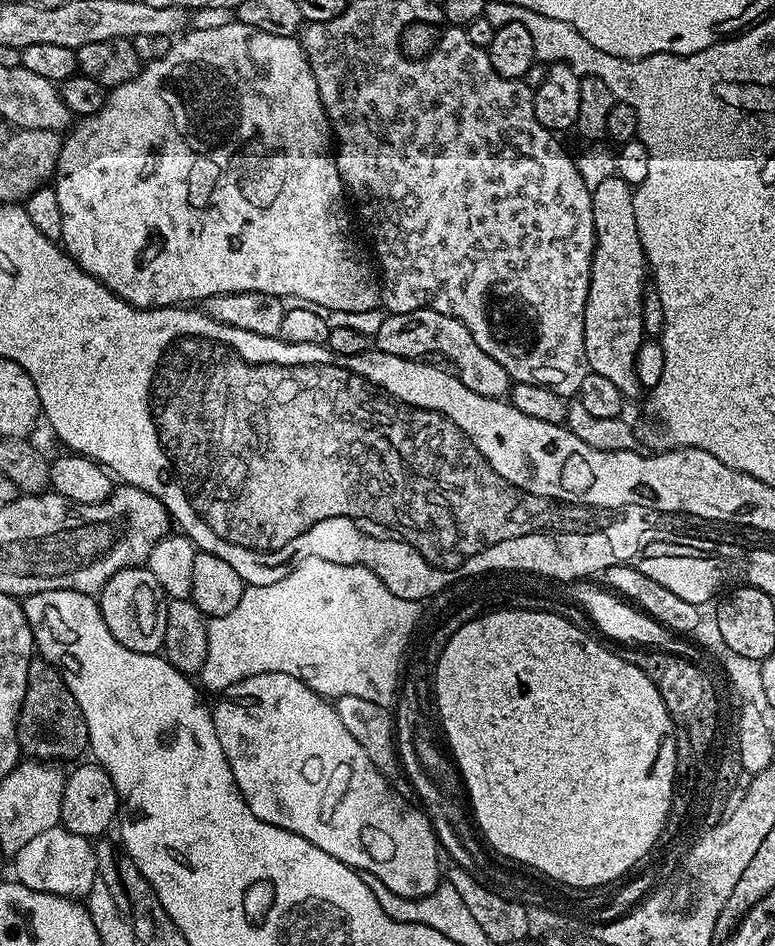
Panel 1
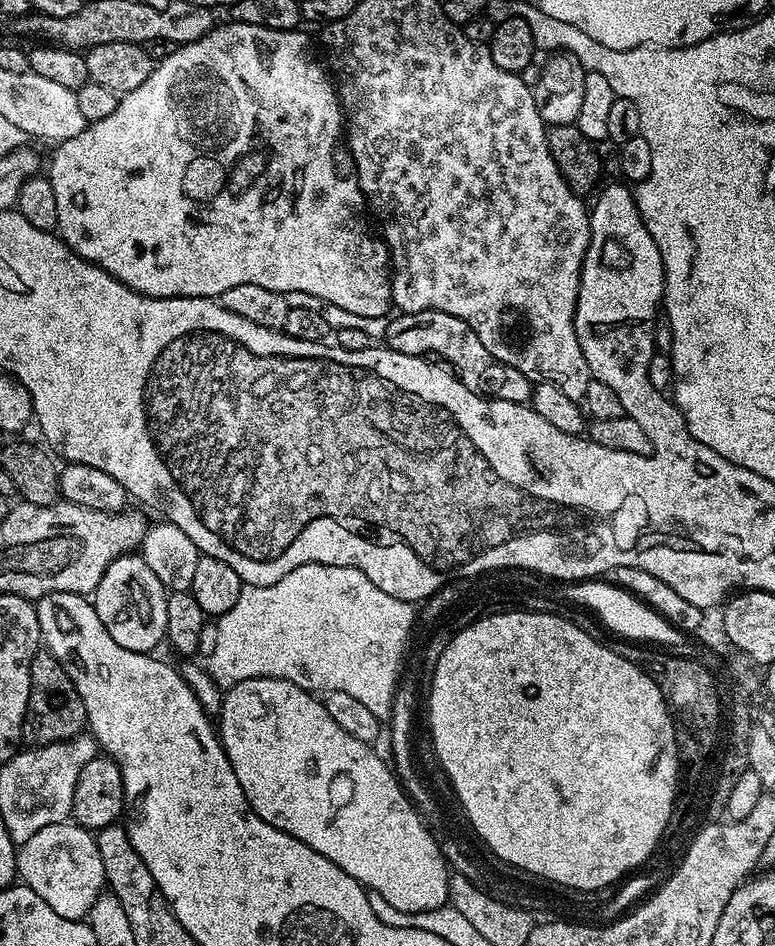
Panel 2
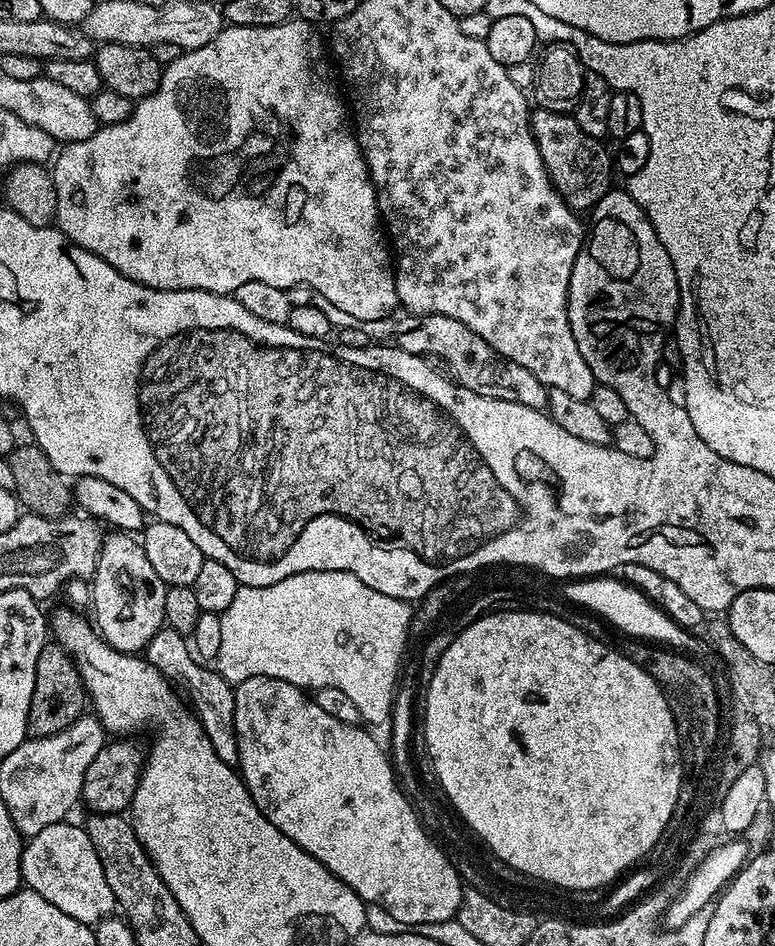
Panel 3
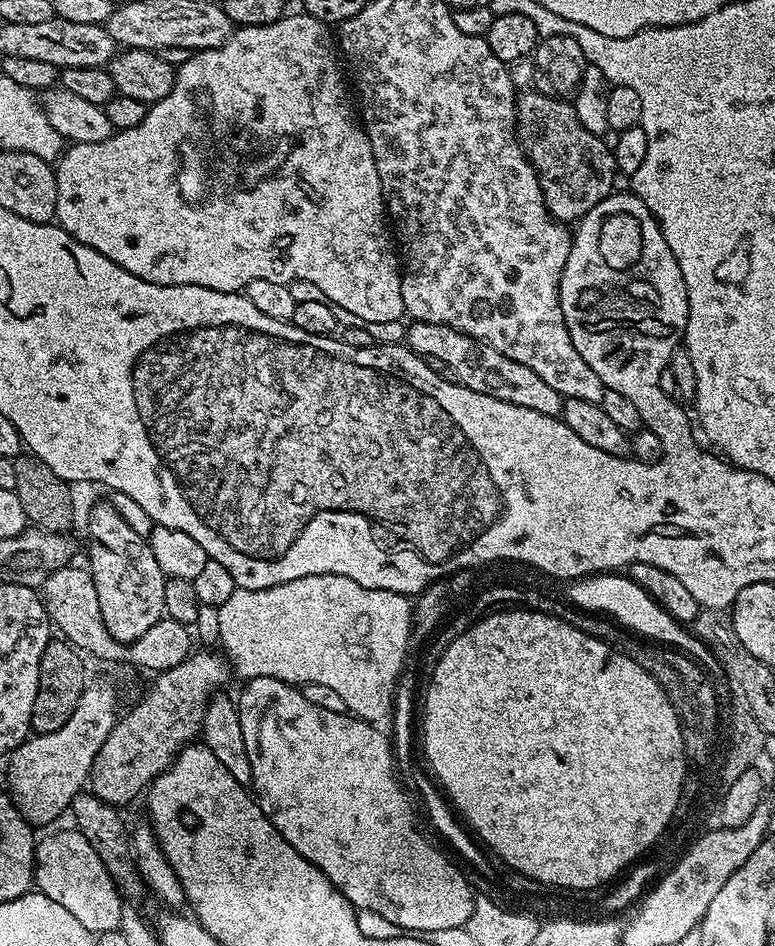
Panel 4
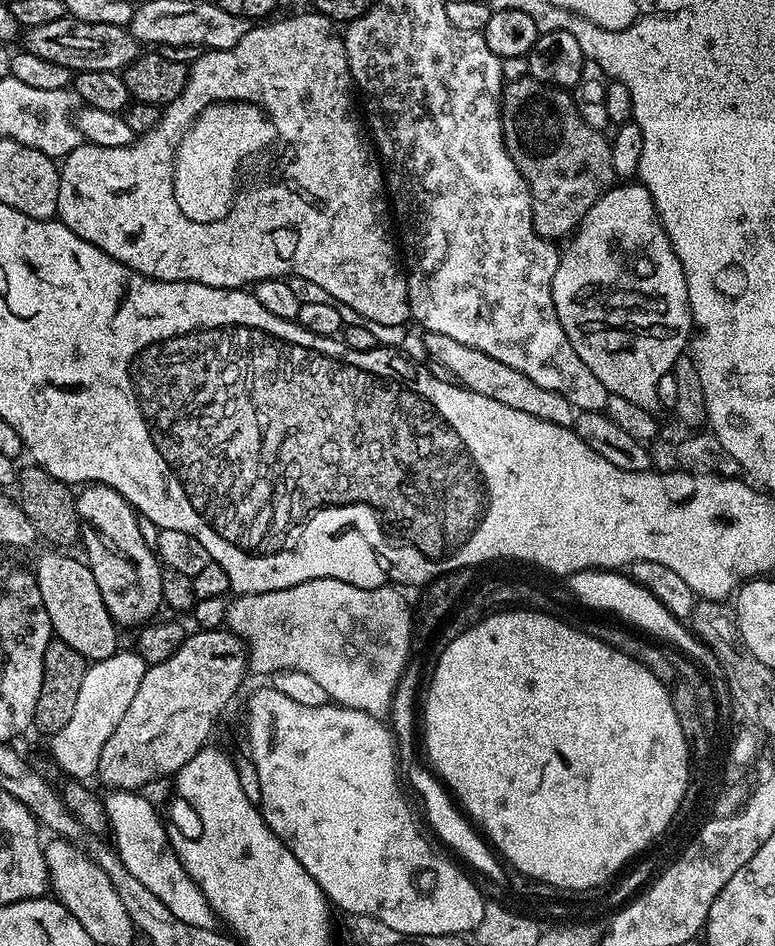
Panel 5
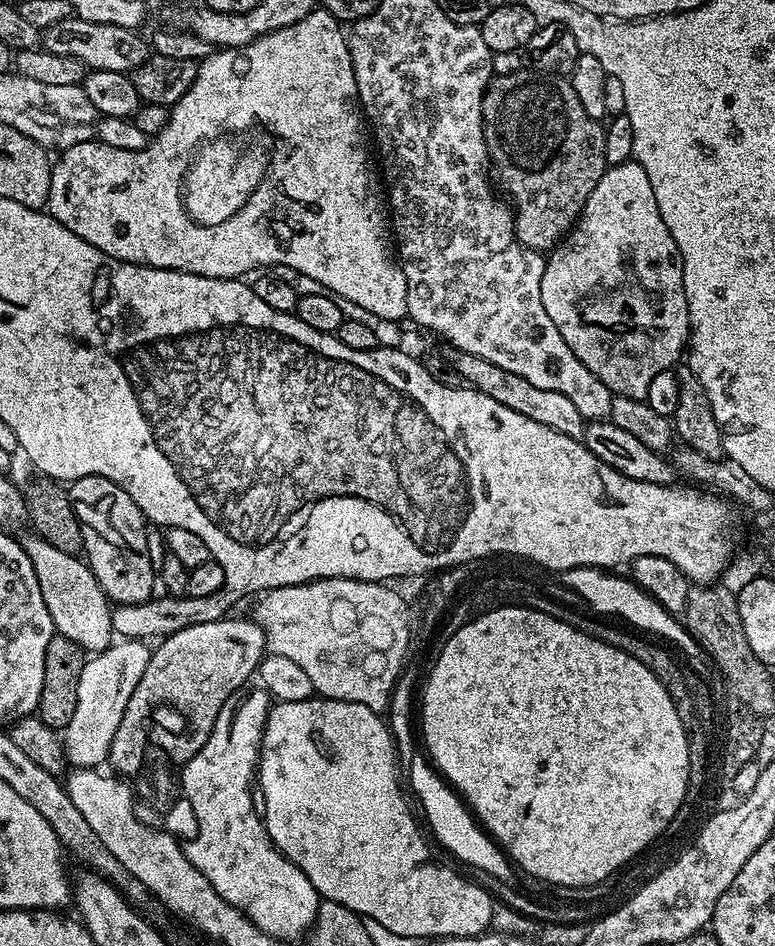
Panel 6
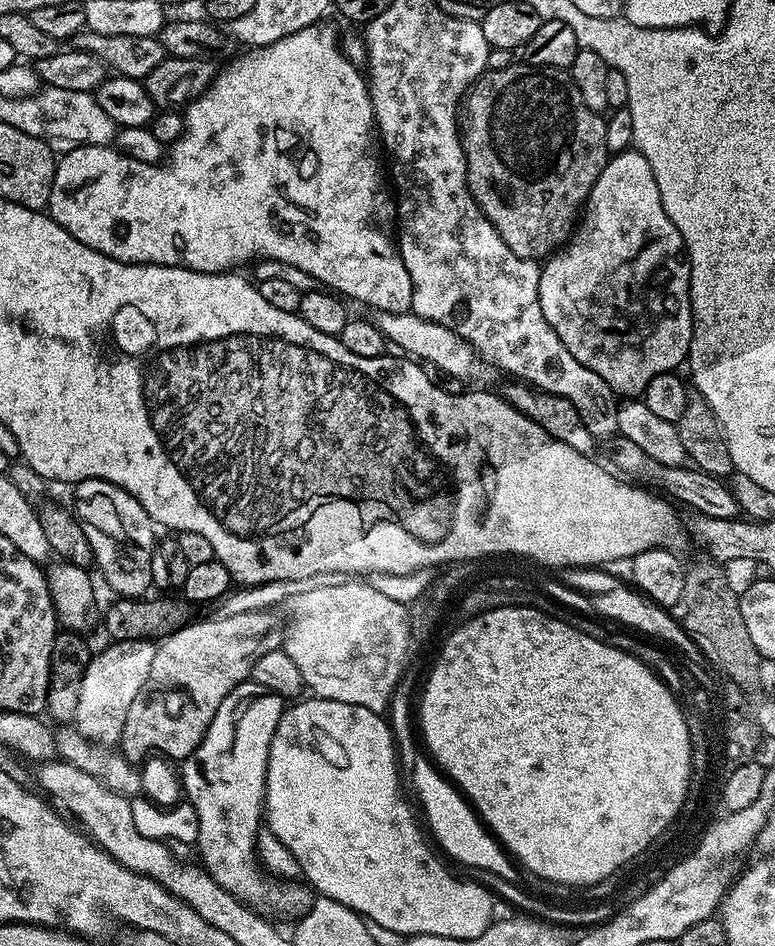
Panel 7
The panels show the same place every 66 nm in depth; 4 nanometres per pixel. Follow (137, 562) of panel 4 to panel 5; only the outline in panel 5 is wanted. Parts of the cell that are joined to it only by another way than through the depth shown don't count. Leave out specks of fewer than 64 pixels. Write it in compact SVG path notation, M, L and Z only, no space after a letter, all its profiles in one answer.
M95 482L81 487L76 509L82 525L82 545L88 551L86 563L101 590L106 610L117 625L144 626L162 608L162 565L153 549L142 540L138 513L118 490Z

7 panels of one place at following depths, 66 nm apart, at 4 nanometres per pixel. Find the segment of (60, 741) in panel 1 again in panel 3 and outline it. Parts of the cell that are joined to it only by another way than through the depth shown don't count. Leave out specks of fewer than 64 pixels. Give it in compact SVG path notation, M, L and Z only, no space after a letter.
M49 642L42 646L42 654L38 654L38 666L34 666L34 694L30 698L30 714L28 715L28 736L42 737L56 735L60 731L66 731L72 723L86 712L86 693L84 679L78 674L76 664L68 651L55 642Z

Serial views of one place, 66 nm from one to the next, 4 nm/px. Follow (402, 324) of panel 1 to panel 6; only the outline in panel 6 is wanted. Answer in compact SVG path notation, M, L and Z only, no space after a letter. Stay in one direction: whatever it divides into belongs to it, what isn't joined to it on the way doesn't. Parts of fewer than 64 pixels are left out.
M456 352L454 358L454 365L467 387L478 389L494 398L494 402L502 402L502 406L510 406L510 410L534 422L542 422L542 426L550 426L550 430L558 430L558 434L583 441L586 421L566 394L558 394L558 390L542 390L542 386L534 386L526 382L526 378L518 378L518 374L510 374L510 370L502 370L502 366L494 366L494 362L486 362L486 358L478 358L474 354Z

